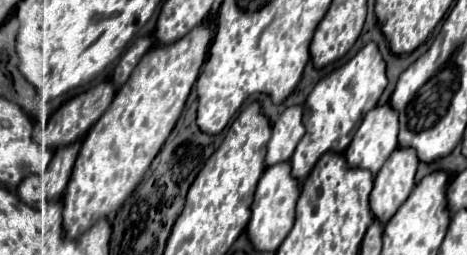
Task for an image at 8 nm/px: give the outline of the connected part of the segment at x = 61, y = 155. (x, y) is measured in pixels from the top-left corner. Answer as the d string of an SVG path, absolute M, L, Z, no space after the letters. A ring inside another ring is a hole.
M79 143L61 147L53 155L53 159L43 175L29 175L27 179L23 179L17 189L19 199L23 203L29 203L29 207L35 207L37 203L47 203L55 197L61 197L61 193L67 187L69 175L73 171L73 163L77 159L79 147L81 147Z

